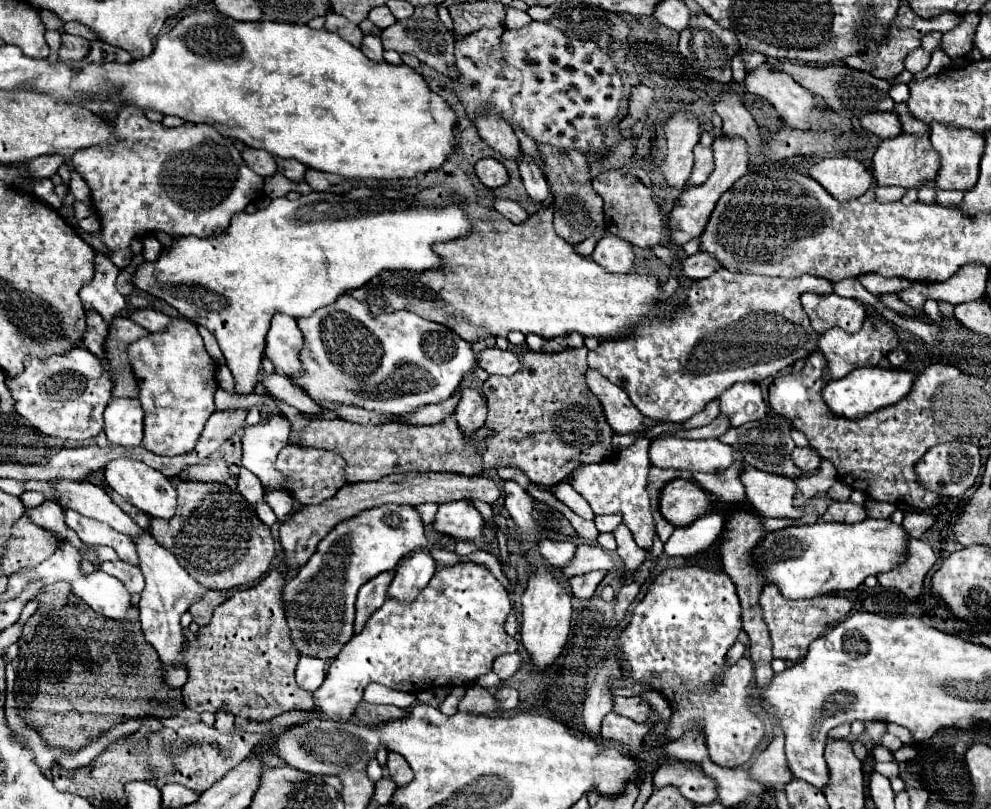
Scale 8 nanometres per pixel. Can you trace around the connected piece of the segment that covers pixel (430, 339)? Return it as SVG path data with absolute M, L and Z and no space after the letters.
M341 295L337 303L317 309L311 317L299 319L297 325L305 337L301 351L305 371L297 375L293 383L305 389L315 403L325 403L325 407L329 407L329 403L347 403L379 414L405 415L421 405L439 403L451 397L463 377L477 365L471 345L447 327L421 319L409 311L373 315L367 305L359 303L351 295Z

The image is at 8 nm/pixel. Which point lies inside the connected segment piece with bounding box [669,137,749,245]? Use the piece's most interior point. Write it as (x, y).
(694, 207)

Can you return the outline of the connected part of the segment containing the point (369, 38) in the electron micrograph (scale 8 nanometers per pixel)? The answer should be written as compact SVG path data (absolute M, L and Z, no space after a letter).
M365 35L363 37L363 45L361 51L365 53L365 57L369 57L375 63L383 63L383 47L381 47L381 39L375 35Z

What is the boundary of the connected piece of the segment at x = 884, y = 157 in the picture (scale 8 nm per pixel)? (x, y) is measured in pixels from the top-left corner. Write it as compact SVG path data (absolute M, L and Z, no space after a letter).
M905 103L897 105L895 111L901 115L903 133L897 139L881 141L881 145L877 147L873 155L873 179L879 187L893 187L893 185L917 187L925 179L935 179L935 173L939 167L939 155L931 147L927 125L909 117L909 113L905 111Z

